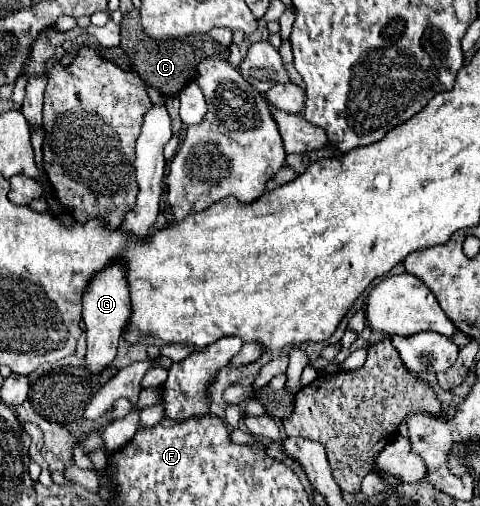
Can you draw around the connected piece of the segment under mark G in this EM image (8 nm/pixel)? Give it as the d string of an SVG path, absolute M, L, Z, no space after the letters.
M115 262L107 266L95 280L91 280L85 296L83 296L83 322L85 322L85 334L87 334L87 354L85 354L85 368L91 376L99 376L101 370L105 370L119 346L121 332L127 324L131 304L129 304L129 292L127 292L127 278L123 272L123 264Z

